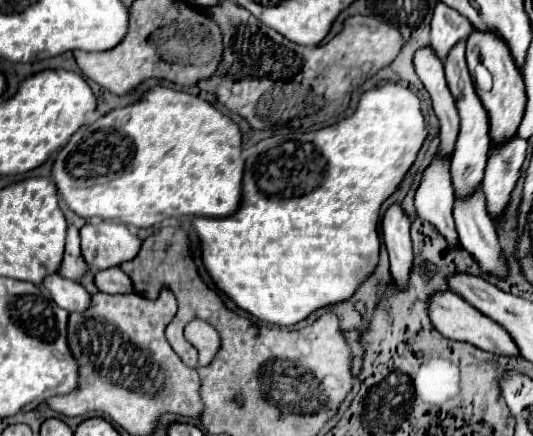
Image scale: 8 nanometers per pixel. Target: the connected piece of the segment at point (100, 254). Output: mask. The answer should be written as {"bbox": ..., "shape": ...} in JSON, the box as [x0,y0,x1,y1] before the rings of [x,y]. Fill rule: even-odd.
{"bbox":[81,222,141,270],"shape":[[[99,222],[81,228],[81,250],[87,264],[95,270],[119,266],[139,254],[141,240],[125,224]]]}

